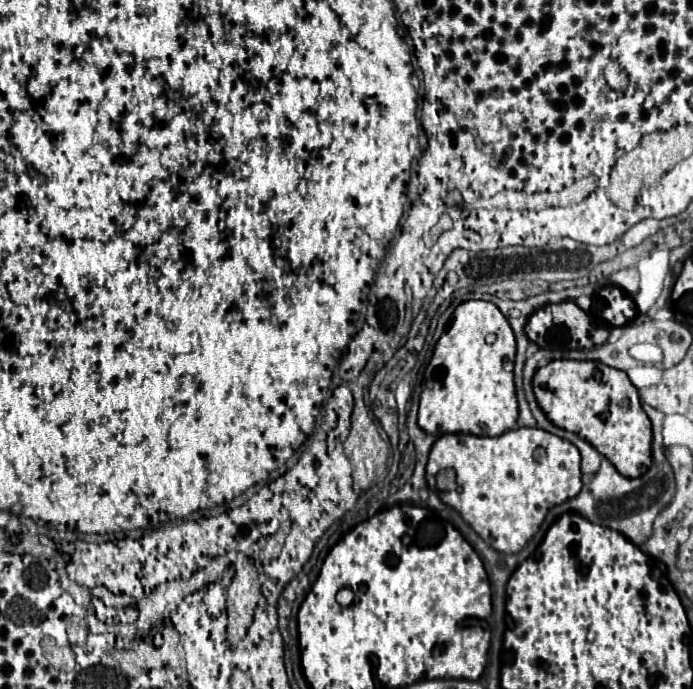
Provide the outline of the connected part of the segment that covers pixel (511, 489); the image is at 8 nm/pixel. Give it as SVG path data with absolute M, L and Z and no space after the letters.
M513 428L501 436L473 436L473 434L443 434L435 440L427 462L427 486L437 492L441 502L455 508L461 518L497 552L515 554L539 530L549 508L573 498L581 490L579 450L541 428Z

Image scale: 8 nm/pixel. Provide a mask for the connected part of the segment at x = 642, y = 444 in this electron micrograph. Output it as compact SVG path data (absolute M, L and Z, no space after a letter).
M553 360L535 372L533 392L555 426L585 438L625 478L639 478L651 466L651 422L625 372L601 362Z

